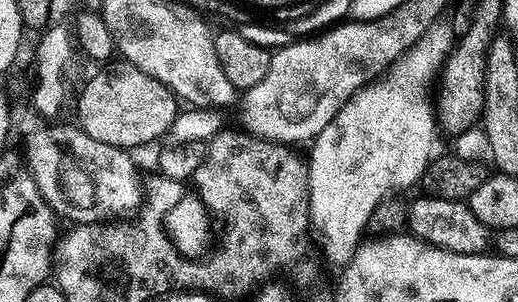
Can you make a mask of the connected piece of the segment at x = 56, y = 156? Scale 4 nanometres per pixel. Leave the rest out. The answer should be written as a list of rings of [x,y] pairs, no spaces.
[[[50,123],[47,129],[38,129],[30,138],[26,141],[26,157],[24,153],[24,165],[25,168],[29,169],[32,179],[36,183],[36,187],[40,191],[40,195],[48,203],[48,207],[57,215],[59,218],[67,217],[70,223],[74,225],[97,225],[107,219],[115,218],[117,215],[122,215],[125,209],[133,210],[135,206],[139,204],[141,197],[143,196],[143,184],[138,183],[138,173],[134,170],[134,161],[129,152],[124,149],[117,149],[112,147],[108,143],[100,143],[100,139],[92,139],[92,135],[88,135],[80,127],[75,127],[73,124],[70,125],[54,125],[58,123]]]

